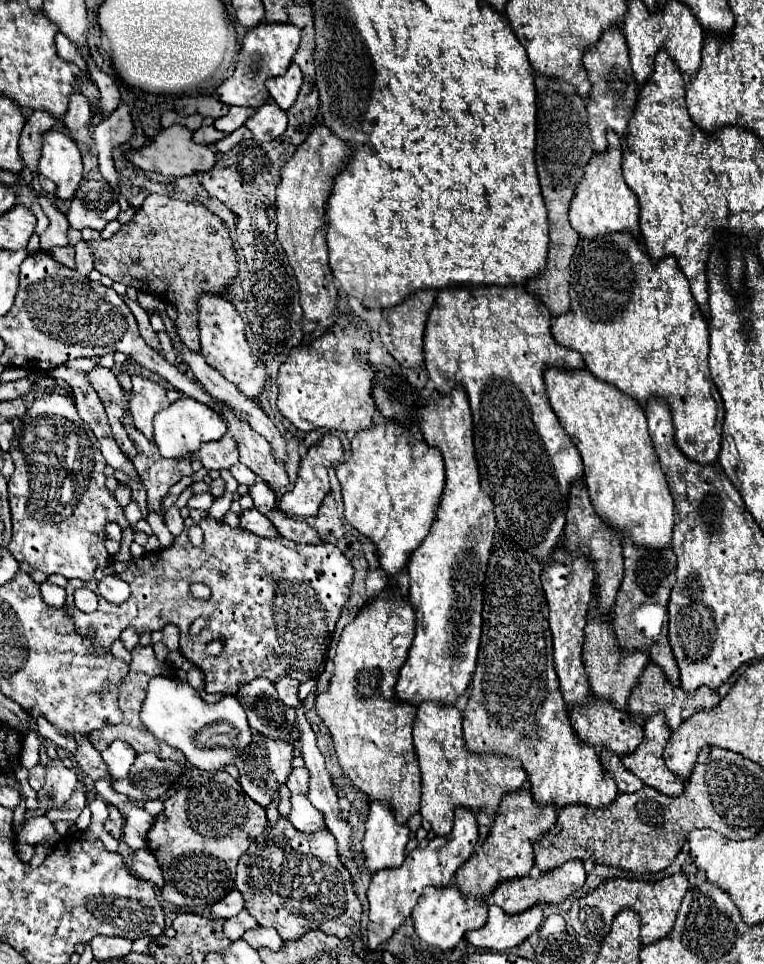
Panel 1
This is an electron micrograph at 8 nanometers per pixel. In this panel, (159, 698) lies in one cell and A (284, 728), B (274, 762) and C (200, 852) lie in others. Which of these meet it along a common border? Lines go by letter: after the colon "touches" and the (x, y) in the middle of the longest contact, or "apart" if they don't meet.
A: touches (244, 711)
B: touches (244, 747)
C: touches (205, 770)

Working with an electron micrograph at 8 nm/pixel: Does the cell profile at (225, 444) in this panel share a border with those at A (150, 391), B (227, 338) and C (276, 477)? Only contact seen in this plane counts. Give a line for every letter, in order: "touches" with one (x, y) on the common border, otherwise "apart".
A: apart
B: apart
C: touches (236, 445)

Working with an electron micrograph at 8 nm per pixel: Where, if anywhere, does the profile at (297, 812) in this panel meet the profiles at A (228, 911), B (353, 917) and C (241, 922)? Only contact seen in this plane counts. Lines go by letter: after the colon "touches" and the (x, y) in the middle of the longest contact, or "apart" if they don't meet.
A: apart
B: touches (301, 830)
C: apart

